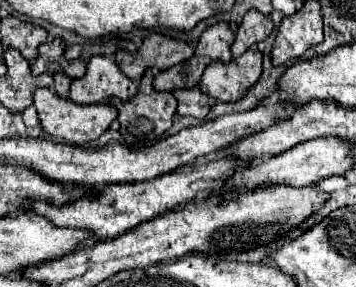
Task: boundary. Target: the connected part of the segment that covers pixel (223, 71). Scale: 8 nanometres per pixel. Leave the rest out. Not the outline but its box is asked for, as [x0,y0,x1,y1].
[198,47,262,103]

